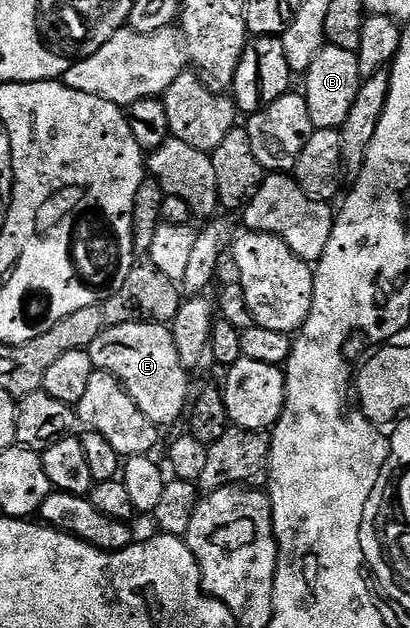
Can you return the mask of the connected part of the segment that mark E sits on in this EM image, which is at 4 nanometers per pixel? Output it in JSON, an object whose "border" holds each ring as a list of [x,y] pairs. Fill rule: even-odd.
{"border":[[[134,322],[107,326],[101,336],[93,340],[89,353],[95,368],[112,374],[129,392],[129,396],[133,396],[137,408],[149,416],[154,426],[171,426],[182,416],[186,406],[188,409],[189,370],[184,366],[175,338],[166,325],[158,322]]]}

